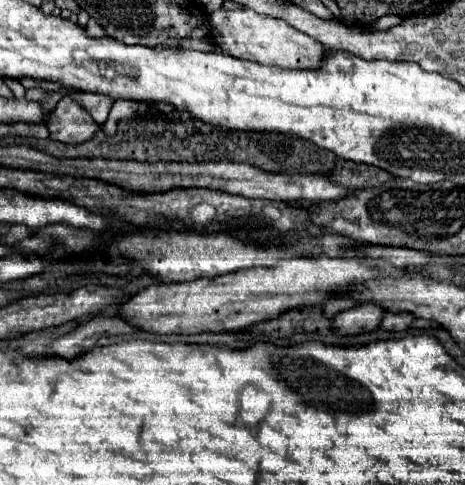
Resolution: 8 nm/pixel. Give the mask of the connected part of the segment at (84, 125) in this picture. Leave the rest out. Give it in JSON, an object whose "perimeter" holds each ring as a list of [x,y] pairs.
{"perimeter":[[[62,98],[56,104],[46,126],[48,126],[52,140],[60,140],[60,142],[68,142],[68,144],[86,142],[100,128],[92,120],[92,116],[70,98]]]}

